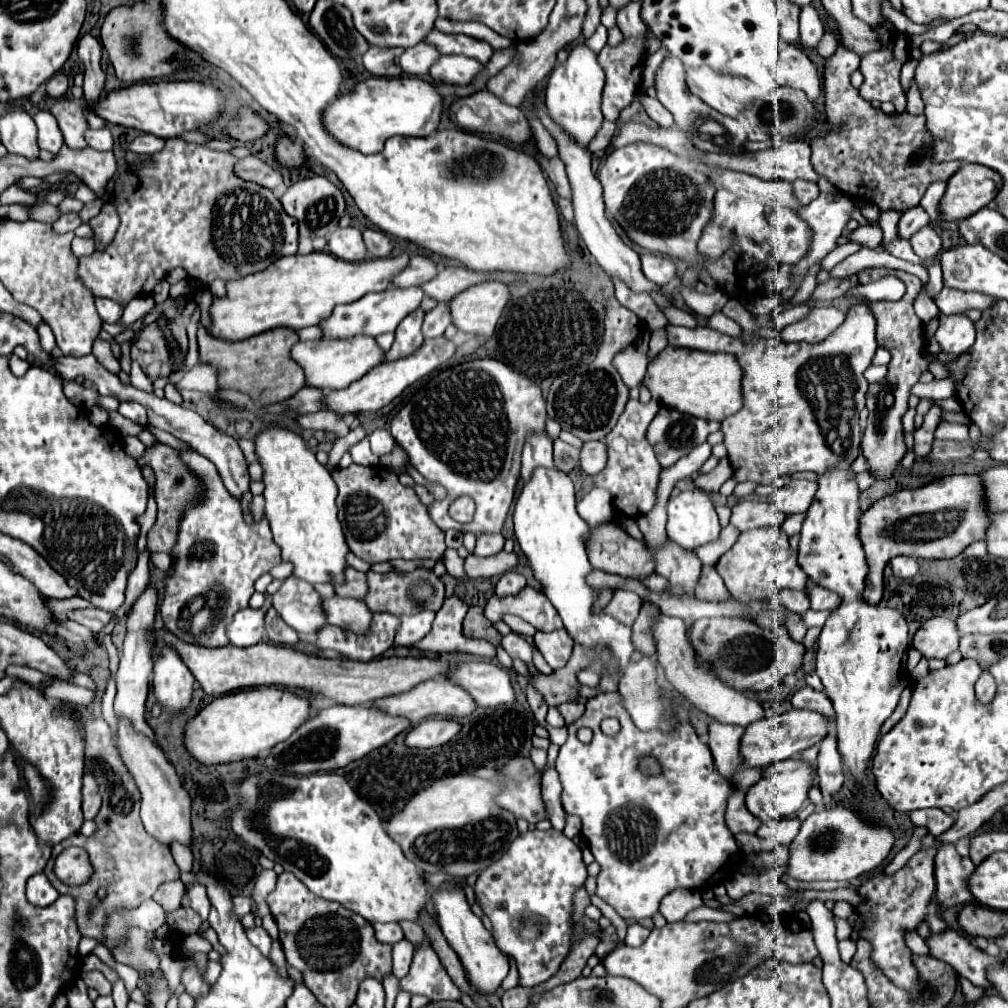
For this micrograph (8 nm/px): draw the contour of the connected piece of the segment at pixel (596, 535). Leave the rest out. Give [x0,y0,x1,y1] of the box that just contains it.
[589,522,655,580]

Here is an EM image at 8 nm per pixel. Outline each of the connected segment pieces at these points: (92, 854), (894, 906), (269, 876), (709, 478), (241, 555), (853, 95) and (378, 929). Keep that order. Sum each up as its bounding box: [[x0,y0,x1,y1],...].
[[45,706,179,942],[851,848,937,1000],[253,870,277,916],[695,458,733,492],[159,448,281,648],[813,46,961,212],[373,922,403,944]]

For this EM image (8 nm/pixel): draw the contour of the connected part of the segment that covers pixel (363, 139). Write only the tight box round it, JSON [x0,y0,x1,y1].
[325,78,443,154]

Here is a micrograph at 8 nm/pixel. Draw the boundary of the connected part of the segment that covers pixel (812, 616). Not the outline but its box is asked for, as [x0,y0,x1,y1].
[801,610,829,628]

